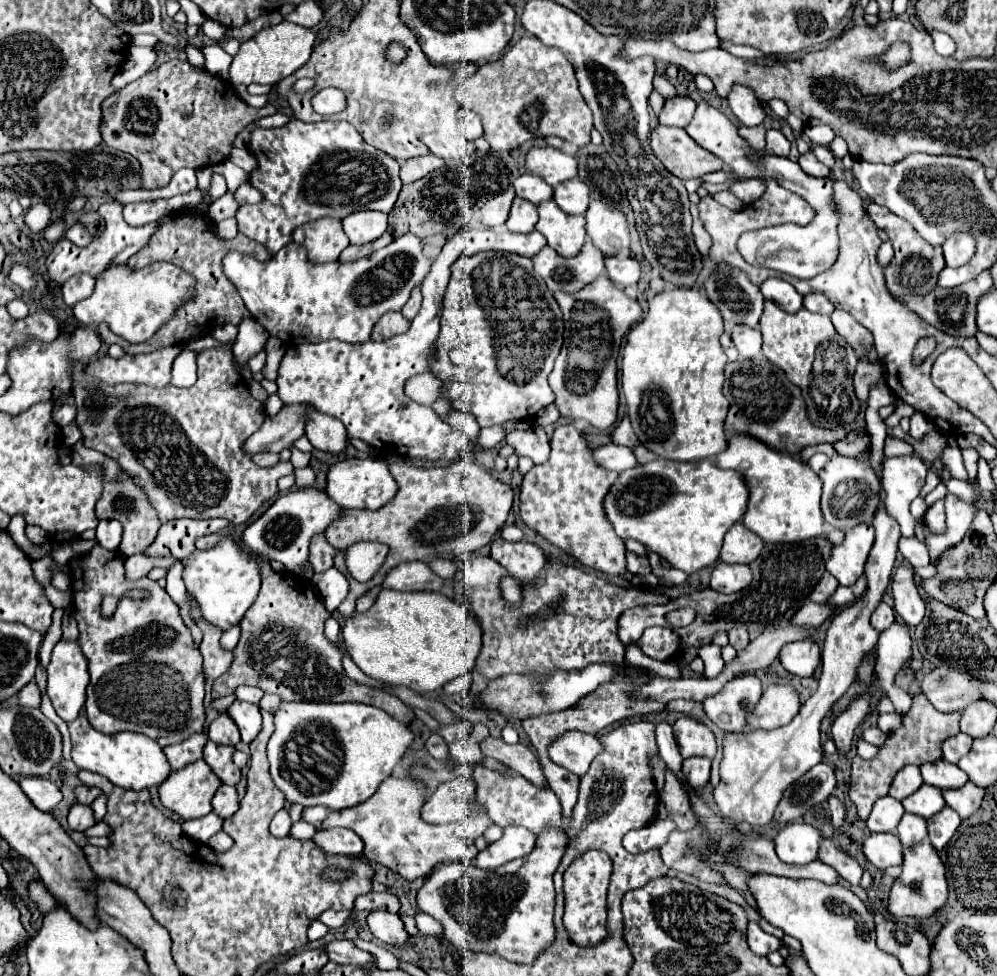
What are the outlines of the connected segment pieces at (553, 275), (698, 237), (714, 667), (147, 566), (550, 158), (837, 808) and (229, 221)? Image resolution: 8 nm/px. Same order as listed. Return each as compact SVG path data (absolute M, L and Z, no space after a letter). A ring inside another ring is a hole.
M586 240L574 258L562 258L550 246L544 246L534 256L534 270L546 280L552 292L574 294L604 272L604 254L594 248L590 240Z
M692 206L692 218L694 218L692 234L694 234L696 248L700 250L700 254L702 254L702 256L706 256L706 254L708 254L708 250L710 250L710 236L708 236L708 232L704 230L704 226L702 226L700 218L698 218L698 208L696 208L696 206Z
M710 644L710 646L702 646L700 648L700 652L698 652L698 656L704 660L704 666L706 666L706 670L704 670L704 674L706 674L706 678L716 678L722 670L724 670L724 660L722 660L722 654L720 654L720 646L716 646L716 644Z
M144 554L130 556L130 558L124 560L124 568L126 568L128 580L138 580L138 578L146 576L154 566L168 568L168 566L172 566L172 564L174 564L172 558L150 558L150 556L144 556Z
M544 146L532 148L526 154L526 170L546 180L550 186L572 180L578 174L578 162L574 156L564 154L562 150Z
M830 796L826 802L828 802L828 812L830 812L830 818L832 818L832 824L840 826L842 820L844 820L844 814L846 814L844 804L836 796Z
M226 218L226 220L218 222L218 224L214 226L214 230L216 230L216 236L218 236L218 238L224 238L224 240L234 238L234 236L238 234L238 230L236 230L236 220L234 220L234 218Z

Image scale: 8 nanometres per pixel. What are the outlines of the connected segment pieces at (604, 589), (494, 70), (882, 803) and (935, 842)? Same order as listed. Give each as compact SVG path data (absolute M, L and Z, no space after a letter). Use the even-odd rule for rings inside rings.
M474 556L466 568L466 596L480 618L482 630L484 630L484 648L478 656L476 668L482 672L488 680L506 676L506 674L548 674L554 668L560 670L572 670L572 668L584 668L594 662L606 662L614 666L626 666L624 662L624 644L616 636L616 620L618 616L634 606L642 604L666 604L666 596L656 596L654 592L642 592L638 588L622 588L610 580L606 580L598 572L582 572L574 566L562 566L548 562L546 568L540 572L540 576L528 584L522 586L522 606L512 608L508 606L500 596L500 578L506 576L506 570L492 560L490 556Z
M536 36L520 38L502 58L482 64L478 72L464 82L460 104L480 114L482 126L484 126L484 140L494 150L514 150L528 140L546 138L546 136L560 136L566 142L576 146L590 144L592 112L578 90L572 64L564 58L564 54L560 54L560 50L544 46Z
M884 796L876 800L866 826L870 832L896 832L896 826L904 814L904 808L898 800Z
M944 808L928 820L928 838L936 850L942 850L960 826L960 816L952 808Z

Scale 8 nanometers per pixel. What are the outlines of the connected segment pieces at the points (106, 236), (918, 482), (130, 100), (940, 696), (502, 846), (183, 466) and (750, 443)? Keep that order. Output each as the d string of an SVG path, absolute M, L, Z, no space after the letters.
M108 200L104 202L100 208L98 208L100 216L106 220L106 230L94 238L86 248L78 248L76 244L68 242L68 238L60 238L52 250L52 254L48 256L46 260L46 266L48 266L48 276L52 278L57 284L64 284L72 274L78 274L78 272L86 272L90 274L92 278L100 278L100 274L104 270L108 270L110 266L120 266L120 264L126 264L128 258L132 254L136 254L140 248L146 246L146 242L150 240L152 232L156 230L156 222L152 224L146 224L142 228L132 228L124 222L122 218L122 204L118 200Z
M896 456L884 460L882 488L886 492L886 508L900 524L902 536L914 536L916 520L910 514L910 502L920 494L928 466L918 456Z
M168 60L156 70L146 72L142 78L130 82L120 92L104 100L102 138L110 148L128 152L134 158L138 158L142 166L142 174L140 174L142 188L156 190L156 188L164 188L174 176L174 172L178 172L180 168L198 170L198 168L216 166L224 162L230 156L230 148L236 134L242 128L246 128L250 122L256 122L270 114L276 114L276 108L272 104L266 104L264 108L252 108L246 102L242 102L234 92L234 88L224 80L210 76L206 70L196 70L188 62Z
M934 668L922 682L922 692L940 712L964 710L968 704L980 700L978 688L970 682L970 676L958 676L948 668Z
M518 826L504 828L502 838L490 844L486 850L478 852L478 856L474 858L474 864L484 870L494 870L496 866L502 866L504 862L530 854L534 842L536 842L536 836L530 830L524 830Z
M206 348L198 352L198 380L190 388L164 388L116 384L108 386L98 378L86 374L84 360L70 362L72 376L72 400L76 406L76 426L82 432L84 446L98 450L114 458L120 468L148 494L152 508L156 510L160 524L176 518L226 518L232 524L252 518L264 502L276 498L276 480L294 472L290 462L278 462L276 466L262 468L254 464L252 454L244 454L244 442L262 426L264 408L260 400L248 394L248 386L240 378L230 348Z
M734 434L726 450L718 454L716 466L736 470L744 476L750 500L742 522L764 542L802 542L822 534L822 482L818 474L796 456L774 452L748 434Z

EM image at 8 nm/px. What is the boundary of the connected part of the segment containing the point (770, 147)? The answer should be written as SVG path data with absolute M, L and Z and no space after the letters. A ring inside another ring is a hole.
M768 130L766 132L766 152L774 156L788 156L790 142L780 130Z

